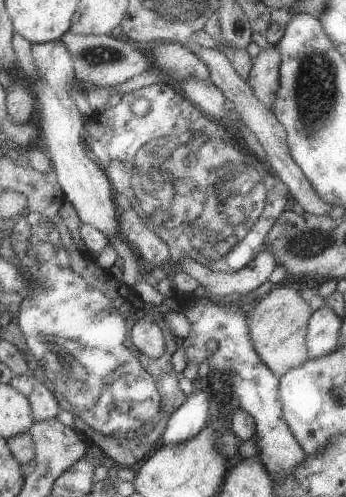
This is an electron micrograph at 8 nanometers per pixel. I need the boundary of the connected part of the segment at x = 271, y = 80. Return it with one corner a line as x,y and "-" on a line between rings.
271,44
270,48
261,50
258,56
252,59
252,62
248,84
256,98
272,111
272,104
280,88
280,52
276,45

